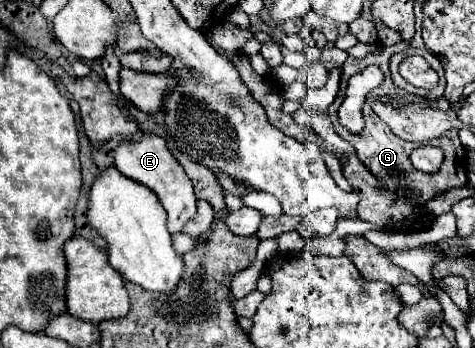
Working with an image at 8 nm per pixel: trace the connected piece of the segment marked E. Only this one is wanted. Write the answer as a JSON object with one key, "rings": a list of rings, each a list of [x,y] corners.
{"rings":[[[145,133],[143,141],[137,141],[137,143],[123,141],[123,143],[119,143],[119,147],[115,149],[115,167],[121,173],[125,173],[127,177],[147,185],[149,189],[153,189],[157,193],[159,201],[163,203],[163,207],[167,211],[169,233],[181,231],[183,225],[195,215],[197,197],[195,197],[195,191],[193,191],[193,183],[185,175],[179,161],[173,157],[173,153],[167,149],[163,137],[159,137],[155,133]]]}

